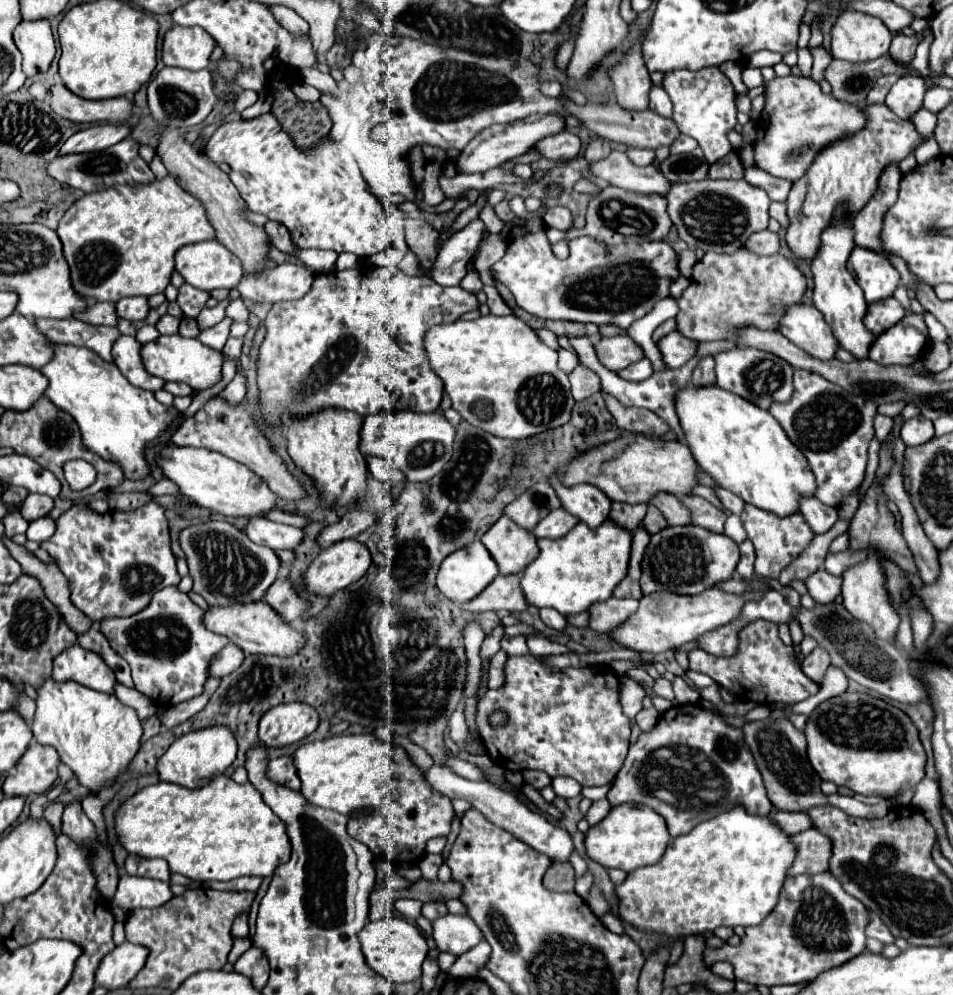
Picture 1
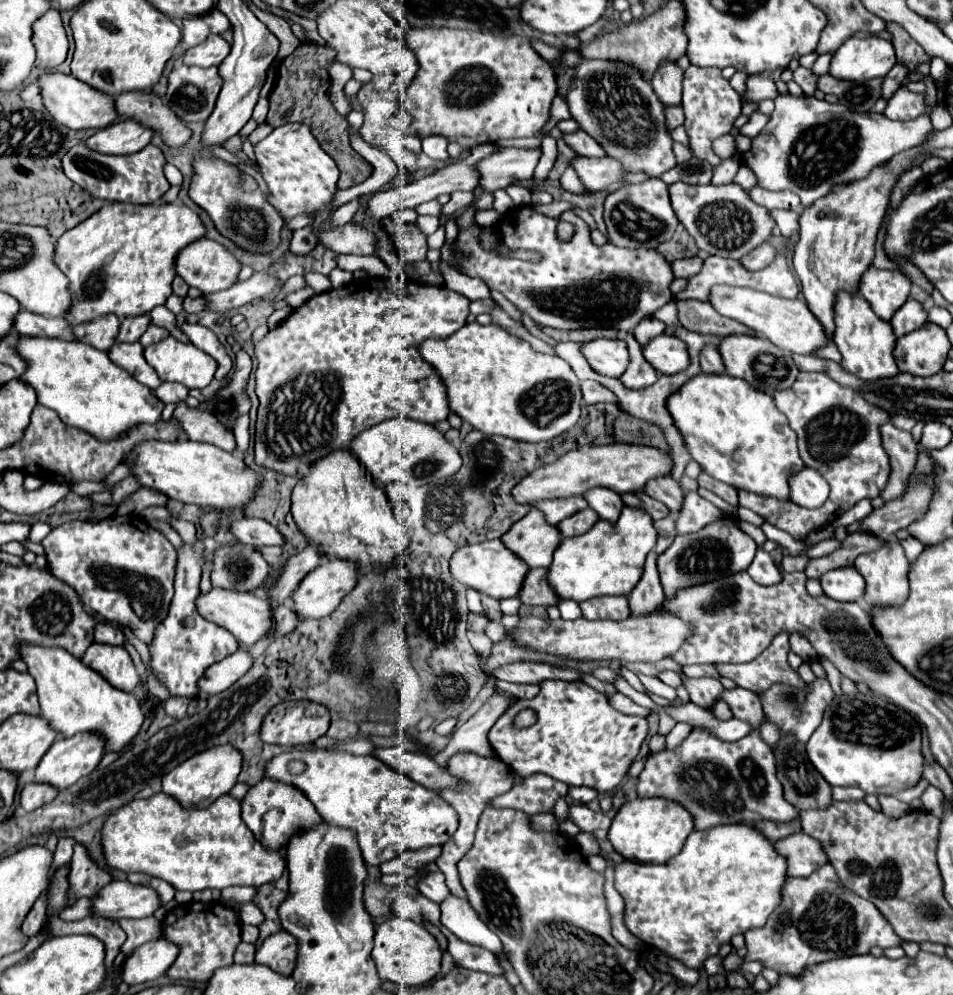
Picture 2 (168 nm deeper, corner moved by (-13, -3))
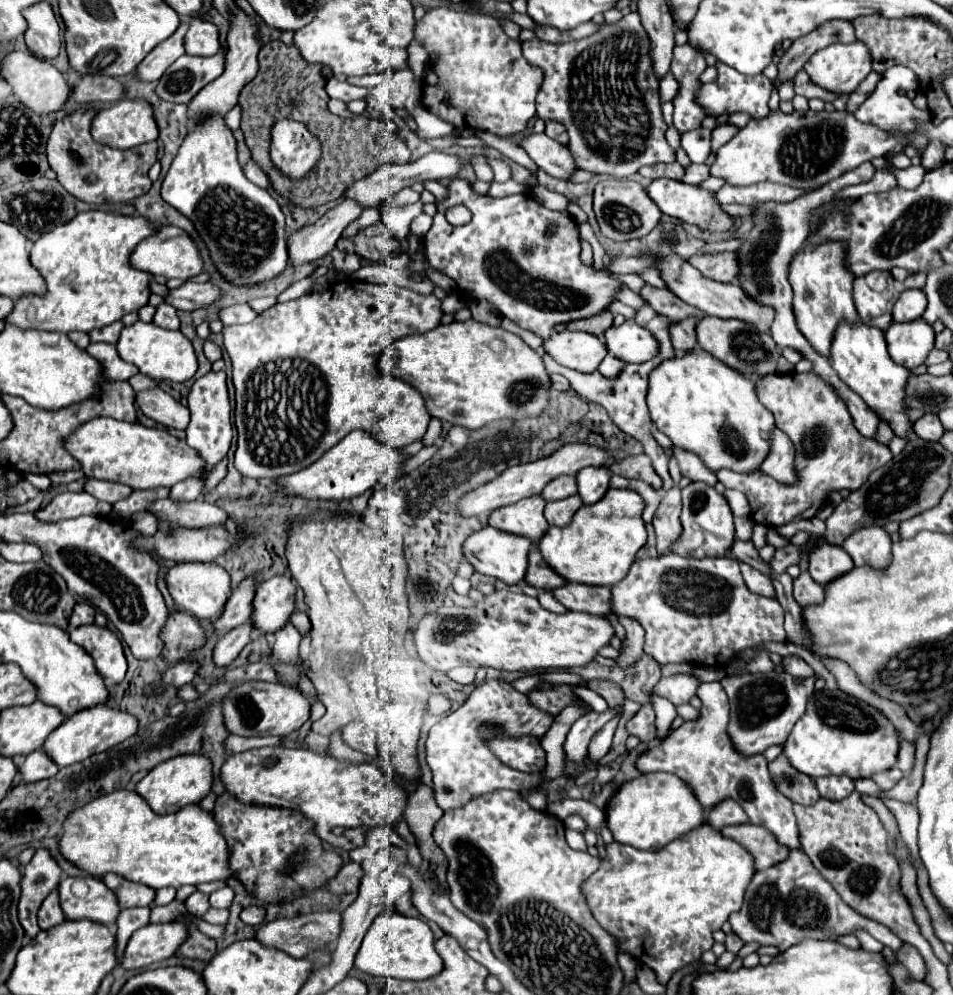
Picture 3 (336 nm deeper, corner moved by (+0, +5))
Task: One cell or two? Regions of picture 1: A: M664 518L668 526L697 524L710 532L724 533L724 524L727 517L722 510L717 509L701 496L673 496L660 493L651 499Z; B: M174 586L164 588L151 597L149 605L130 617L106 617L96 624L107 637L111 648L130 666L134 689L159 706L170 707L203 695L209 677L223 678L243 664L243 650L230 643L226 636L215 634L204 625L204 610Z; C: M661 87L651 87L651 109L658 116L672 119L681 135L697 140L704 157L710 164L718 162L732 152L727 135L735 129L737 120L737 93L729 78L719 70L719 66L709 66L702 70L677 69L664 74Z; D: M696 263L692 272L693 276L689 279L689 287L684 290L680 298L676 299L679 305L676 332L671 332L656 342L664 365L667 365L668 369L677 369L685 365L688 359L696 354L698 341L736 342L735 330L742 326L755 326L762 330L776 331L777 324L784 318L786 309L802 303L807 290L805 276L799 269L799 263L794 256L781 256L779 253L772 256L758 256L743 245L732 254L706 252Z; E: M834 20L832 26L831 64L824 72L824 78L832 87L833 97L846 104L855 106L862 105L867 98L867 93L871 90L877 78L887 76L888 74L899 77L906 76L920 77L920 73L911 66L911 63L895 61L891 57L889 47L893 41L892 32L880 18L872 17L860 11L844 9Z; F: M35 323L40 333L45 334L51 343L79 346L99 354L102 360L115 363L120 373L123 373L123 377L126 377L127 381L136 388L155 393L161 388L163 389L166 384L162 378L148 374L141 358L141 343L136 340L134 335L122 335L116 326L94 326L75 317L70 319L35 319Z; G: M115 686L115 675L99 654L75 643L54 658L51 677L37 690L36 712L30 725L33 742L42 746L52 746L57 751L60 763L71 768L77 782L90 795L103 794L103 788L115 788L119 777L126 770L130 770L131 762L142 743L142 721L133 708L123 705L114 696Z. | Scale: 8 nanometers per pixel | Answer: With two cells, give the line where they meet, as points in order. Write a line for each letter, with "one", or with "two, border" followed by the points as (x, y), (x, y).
A: two, border (680, 497), (680, 500), (690, 512), (690, 520), (692, 522)
B: two, border (229, 643), (210, 660), (210, 676)
C: two, border (662, 86), (672, 102), (672, 118)
D: two, border (676, 331), (678, 330), (684, 336), (697, 341)
E: two, border (889, 53), (886, 52), (875, 59), (856, 63), (838, 58), (833, 59)
F: two, border (121, 335), (111, 347), (111, 356), (114, 362)
G: two, border (50, 678), (60, 682), (77, 681), (87, 687), (106, 693), (113, 693)

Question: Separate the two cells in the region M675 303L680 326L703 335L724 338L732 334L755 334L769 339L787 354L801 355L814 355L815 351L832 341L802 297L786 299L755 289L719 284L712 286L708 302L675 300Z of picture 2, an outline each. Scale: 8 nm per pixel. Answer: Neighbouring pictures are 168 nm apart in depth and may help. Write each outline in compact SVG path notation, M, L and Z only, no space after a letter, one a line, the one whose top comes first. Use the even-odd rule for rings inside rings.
M719 284L712 286L707 303L710 303L719 315L738 321L753 334L769 339L787 354L814 355L815 351L832 341L802 297L786 299L755 289Z
M675 300L680 326L703 335L724 338L728 335L752 335L744 325L719 315L710 303L698 300Z

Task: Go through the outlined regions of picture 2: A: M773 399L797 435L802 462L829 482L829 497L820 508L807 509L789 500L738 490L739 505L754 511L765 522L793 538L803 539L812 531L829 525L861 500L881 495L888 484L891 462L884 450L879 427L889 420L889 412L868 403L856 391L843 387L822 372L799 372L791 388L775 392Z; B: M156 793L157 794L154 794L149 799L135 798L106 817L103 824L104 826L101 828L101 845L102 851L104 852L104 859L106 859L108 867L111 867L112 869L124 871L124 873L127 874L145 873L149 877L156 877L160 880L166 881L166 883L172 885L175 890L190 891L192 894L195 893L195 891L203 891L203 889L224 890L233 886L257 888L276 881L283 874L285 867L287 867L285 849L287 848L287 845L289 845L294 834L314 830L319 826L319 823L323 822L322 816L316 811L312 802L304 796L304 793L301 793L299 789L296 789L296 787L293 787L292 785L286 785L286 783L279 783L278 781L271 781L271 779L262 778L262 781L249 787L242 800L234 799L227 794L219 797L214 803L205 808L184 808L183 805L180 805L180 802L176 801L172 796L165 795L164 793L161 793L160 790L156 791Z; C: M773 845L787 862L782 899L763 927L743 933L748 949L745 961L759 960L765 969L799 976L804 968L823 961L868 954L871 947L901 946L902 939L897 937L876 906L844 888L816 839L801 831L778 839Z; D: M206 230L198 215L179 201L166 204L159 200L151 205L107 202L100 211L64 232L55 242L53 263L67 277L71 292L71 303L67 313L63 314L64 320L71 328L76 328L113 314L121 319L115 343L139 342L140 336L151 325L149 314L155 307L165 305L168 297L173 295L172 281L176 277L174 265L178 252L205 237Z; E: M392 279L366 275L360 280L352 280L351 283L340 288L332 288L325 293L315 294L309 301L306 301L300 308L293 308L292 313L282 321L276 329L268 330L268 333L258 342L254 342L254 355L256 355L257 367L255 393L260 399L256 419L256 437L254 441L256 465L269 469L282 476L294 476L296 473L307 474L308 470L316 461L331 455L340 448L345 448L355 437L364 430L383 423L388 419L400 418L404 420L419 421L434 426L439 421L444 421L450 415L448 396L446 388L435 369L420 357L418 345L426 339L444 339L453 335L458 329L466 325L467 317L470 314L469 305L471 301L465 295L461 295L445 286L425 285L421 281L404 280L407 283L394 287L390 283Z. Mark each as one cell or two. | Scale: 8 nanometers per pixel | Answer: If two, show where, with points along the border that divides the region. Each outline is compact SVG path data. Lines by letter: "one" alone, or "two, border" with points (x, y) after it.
A: one
B: two, border (240, 800), (241, 819), (253, 836), (271, 851), (284, 852)
C: two, border (828, 863), (820, 865), (807, 876), (787, 877)
D: two, border (148, 314), (125, 316), (121, 319)
E: one

